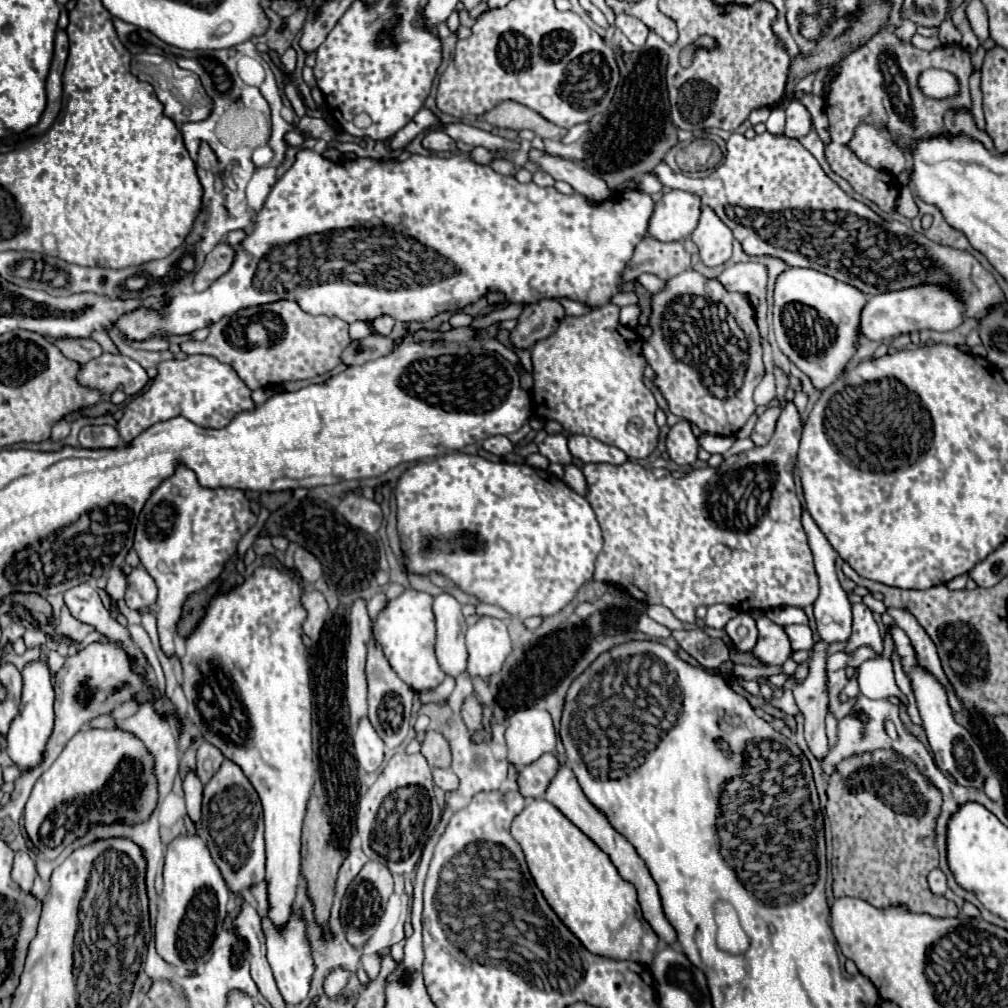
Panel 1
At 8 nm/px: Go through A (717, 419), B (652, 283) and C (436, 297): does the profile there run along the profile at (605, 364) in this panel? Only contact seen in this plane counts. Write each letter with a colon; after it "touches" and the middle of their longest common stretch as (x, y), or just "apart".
A: touches (642, 353)
B: apart
C: touches (601, 305)

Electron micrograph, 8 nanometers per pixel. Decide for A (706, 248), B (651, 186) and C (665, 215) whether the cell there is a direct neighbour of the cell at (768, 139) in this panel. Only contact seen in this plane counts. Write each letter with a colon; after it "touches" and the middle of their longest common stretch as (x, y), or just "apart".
A: touches (720, 219)
B: touches (657, 179)
C: touches (686, 191)

